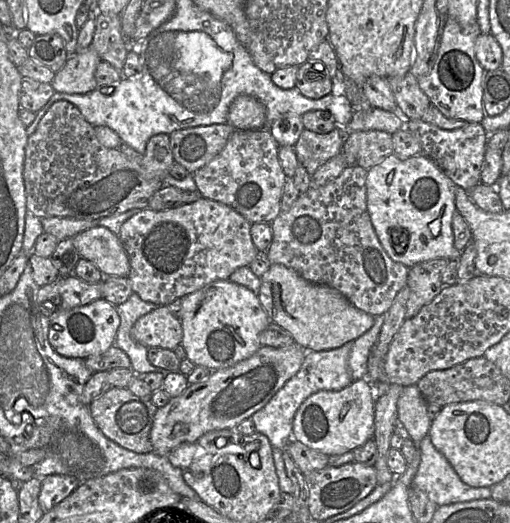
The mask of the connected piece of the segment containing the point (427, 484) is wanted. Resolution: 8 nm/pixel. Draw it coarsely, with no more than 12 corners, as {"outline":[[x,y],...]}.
{"outline":[[429,435],[412,489],[437,507],[491,498],[462,482]]}

